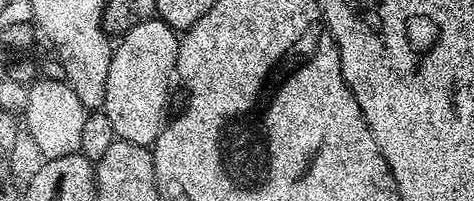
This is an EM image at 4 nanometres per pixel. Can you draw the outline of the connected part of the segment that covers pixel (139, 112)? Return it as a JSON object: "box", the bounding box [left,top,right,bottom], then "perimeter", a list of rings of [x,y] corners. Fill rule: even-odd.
{"box":[103,18,178,148],"perimeter":[[[159,18],[135,25],[113,47],[111,69],[107,69],[107,93],[103,110],[118,139],[140,147],[152,148],[167,122],[165,106],[169,103],[169,82],[177,70],[178,32]]]}

